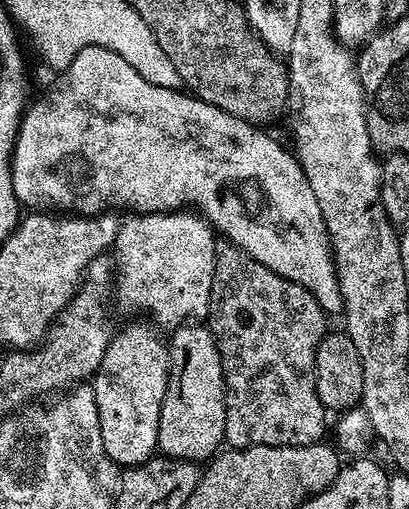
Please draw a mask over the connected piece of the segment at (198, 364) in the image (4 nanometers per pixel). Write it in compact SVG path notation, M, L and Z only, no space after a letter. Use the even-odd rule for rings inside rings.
M204 324L177 326L171 331L171 334L172 342L170 338L167 343L168 383L166 384L166 396L160 405L156 445L161 455L204 464L225 445L226 400L224 399L224 373L218 344L214 340L211 330Z

